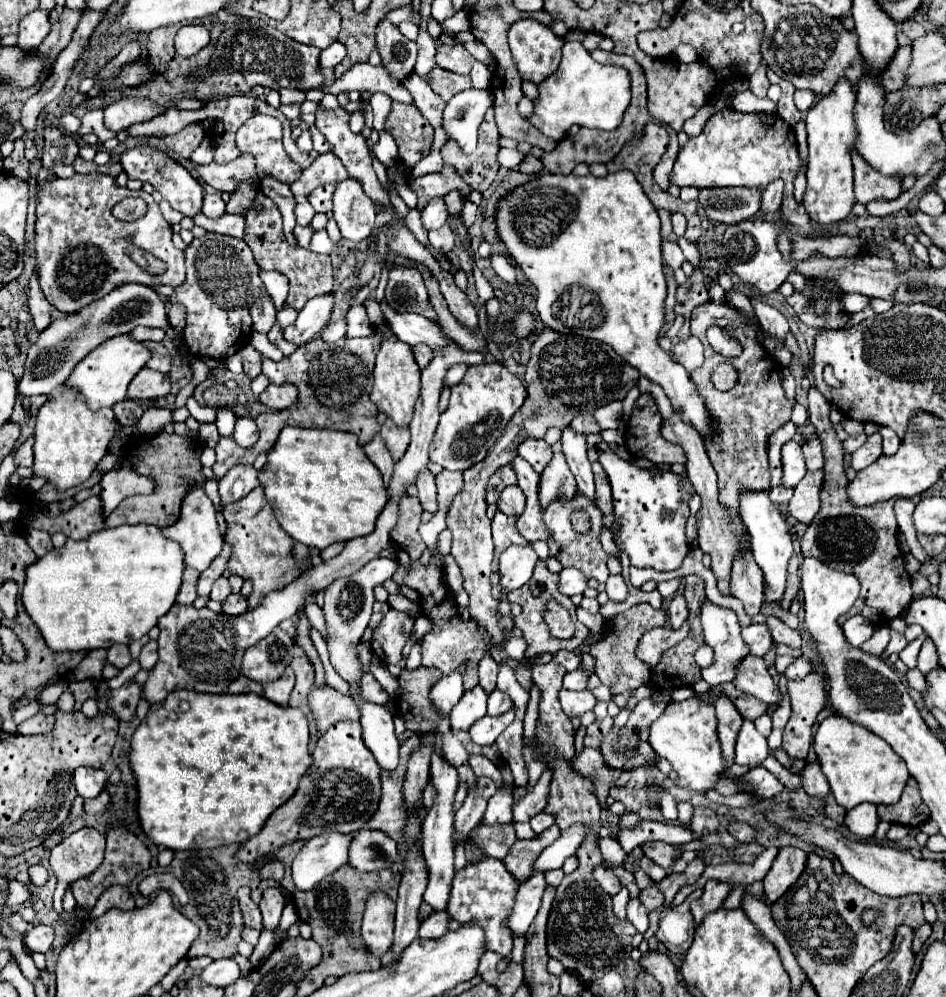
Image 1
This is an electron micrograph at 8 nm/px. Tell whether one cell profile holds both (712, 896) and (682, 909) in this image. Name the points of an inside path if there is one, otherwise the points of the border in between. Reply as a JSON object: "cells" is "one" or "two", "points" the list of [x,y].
{"cells":"two","points":[[696,925],[693,915],[690,911],[690,905],[692,904],[692,901],[701,899],[701,896],[703,895],[703,889]]}

